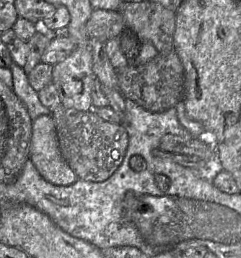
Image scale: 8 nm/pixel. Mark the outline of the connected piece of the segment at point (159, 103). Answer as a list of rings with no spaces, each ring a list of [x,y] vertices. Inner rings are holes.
[[[175,50],[158,52],[150,61],[142,65],[129,63],[117,71],[119,90],[125,98],[136,102],[151,112],[163,112],[175,107],[184,96],[184,68]]]

